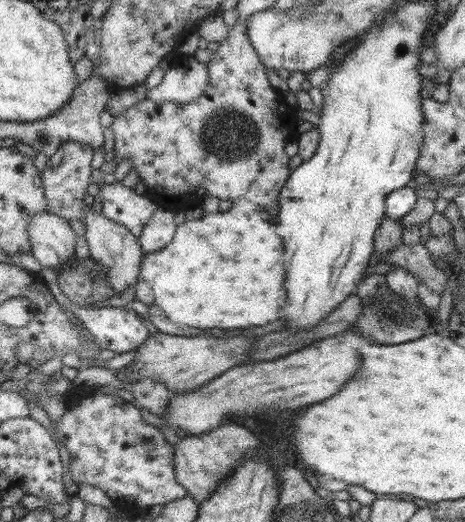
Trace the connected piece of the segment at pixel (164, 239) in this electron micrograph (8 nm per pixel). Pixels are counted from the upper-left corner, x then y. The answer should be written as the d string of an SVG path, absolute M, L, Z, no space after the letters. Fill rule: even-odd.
M158 209L139 236L139 243L144 253L158 252L166 248L172 242L178 228L176 221L172 212Z

